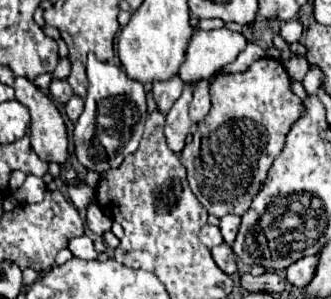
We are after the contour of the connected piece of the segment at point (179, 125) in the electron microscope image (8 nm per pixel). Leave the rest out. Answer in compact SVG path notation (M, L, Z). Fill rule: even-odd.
M185 86L181 98L173 104L173 108L167 114L167 124L165 124L165 138L167 138L167 146L175 152L181 154L183 146L185 146L185 138L189 134L189 102L191 102L191 94L193 94L195 86Z

